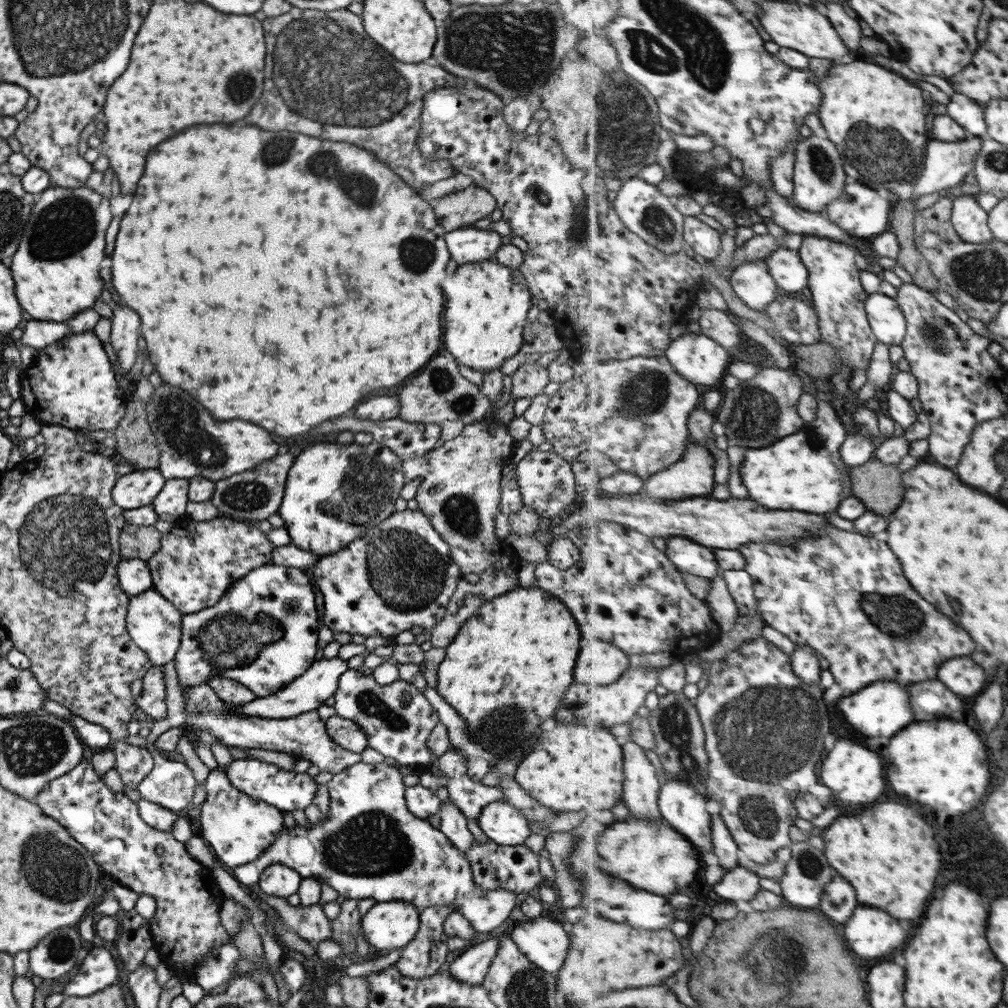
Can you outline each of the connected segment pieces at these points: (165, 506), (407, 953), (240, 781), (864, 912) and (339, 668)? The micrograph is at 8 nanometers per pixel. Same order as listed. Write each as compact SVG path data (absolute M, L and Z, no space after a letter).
M169 479L164 482L158 496L151 502L151 508L158 520L172 523L185 514L188 502L188 479Z
M451 905L425 907L420 911L417 932L394 963L401 976L419 980L437 972L448 952L442 924L453 911Z
M232 759L227 764L225 777L229 779L231 786L239 789L239 792L262 800L271 806L277 807L280 811L304 810L312 804L315 798L318 784L306 773L296 774L293 771L285 771L277 768L274 764L258 761L257 759Z
M859 906L855 910L855 916L845 924L845 938L847 938L849 946L853 948L853 952L857 952L863 958L867 958L867 956L873 958L873 956L889 956L897 948L901 948L907 942L907 932L899 924L899 920L889 916L889 912L871 908L871 906Z
M337 656L335 658L314 660L301 676L297 676L297 678L294 678L289 684L286 684L281 690L274 692L271 696L255 697L248 703L228 703L228 705L232 711L240 715L277 720L291 718L307 711L316 710L320 705L323 705L326 698L333 696L339 676L347 669L346 660L339 659Z

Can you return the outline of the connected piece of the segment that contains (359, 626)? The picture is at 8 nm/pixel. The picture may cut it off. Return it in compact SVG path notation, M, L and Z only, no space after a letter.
M418 509L393 511L377 527L365 532L345 548L318 558L311 568L315 591L323 599L323 625L335 632L365 637L395 638L412 626L428 629L437 625L449 597L462 577L458 567L449 557L449 545L435 533L427 516Z

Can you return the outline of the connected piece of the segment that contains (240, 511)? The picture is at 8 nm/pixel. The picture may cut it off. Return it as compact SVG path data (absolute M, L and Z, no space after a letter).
M277 452L269 460L263 460L262 463L256 464L253 468L235 473L223 480L216 480L214 481L214 489L209 502L217 509L220 516L231 520L247 524L268 520L269 516L278 514L285 479L293 461L293 452Z

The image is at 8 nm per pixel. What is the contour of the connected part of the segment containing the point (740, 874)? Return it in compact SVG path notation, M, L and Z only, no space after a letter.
M741 865L728 870L722 881L713 886L718 896L744 907L747 907L750 900L762 889L761 877L747 866Z

